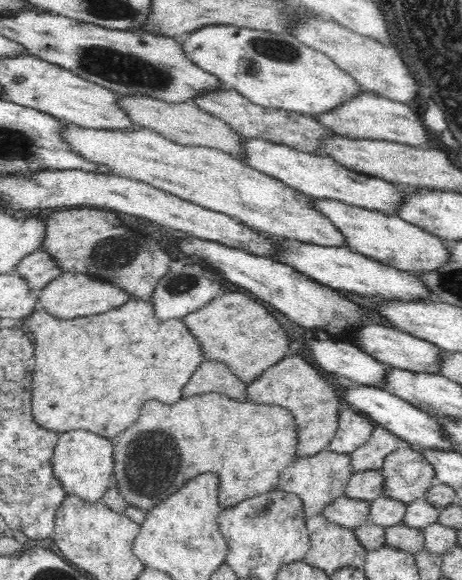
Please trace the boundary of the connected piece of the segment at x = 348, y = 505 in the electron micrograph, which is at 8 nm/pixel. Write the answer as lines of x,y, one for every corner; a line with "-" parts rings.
342,495
335,498
324,508
322,514
330,522
338,523
340,526
355,529
361,524
368,522
370,512
370,501
353,499

